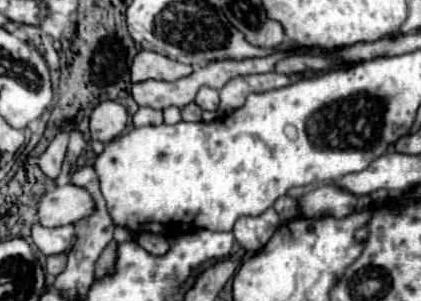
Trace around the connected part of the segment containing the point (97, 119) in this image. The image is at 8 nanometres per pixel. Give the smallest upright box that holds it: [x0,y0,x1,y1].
[90,101,128,143]

